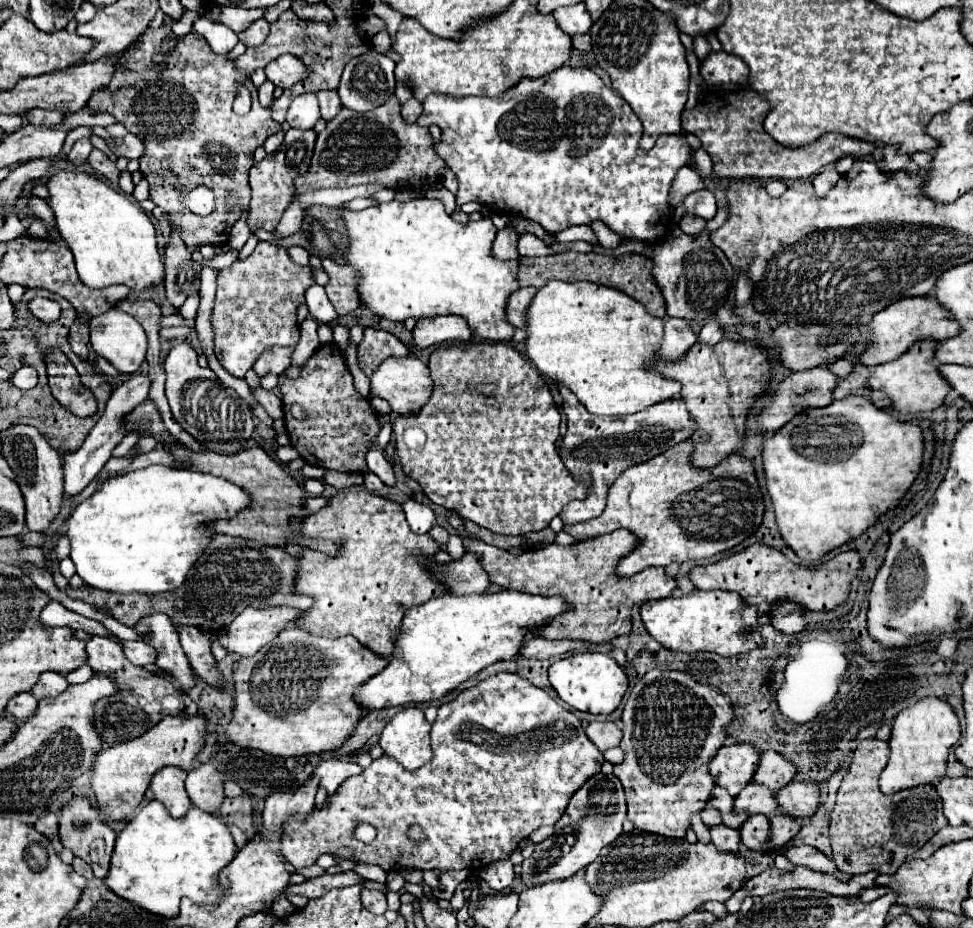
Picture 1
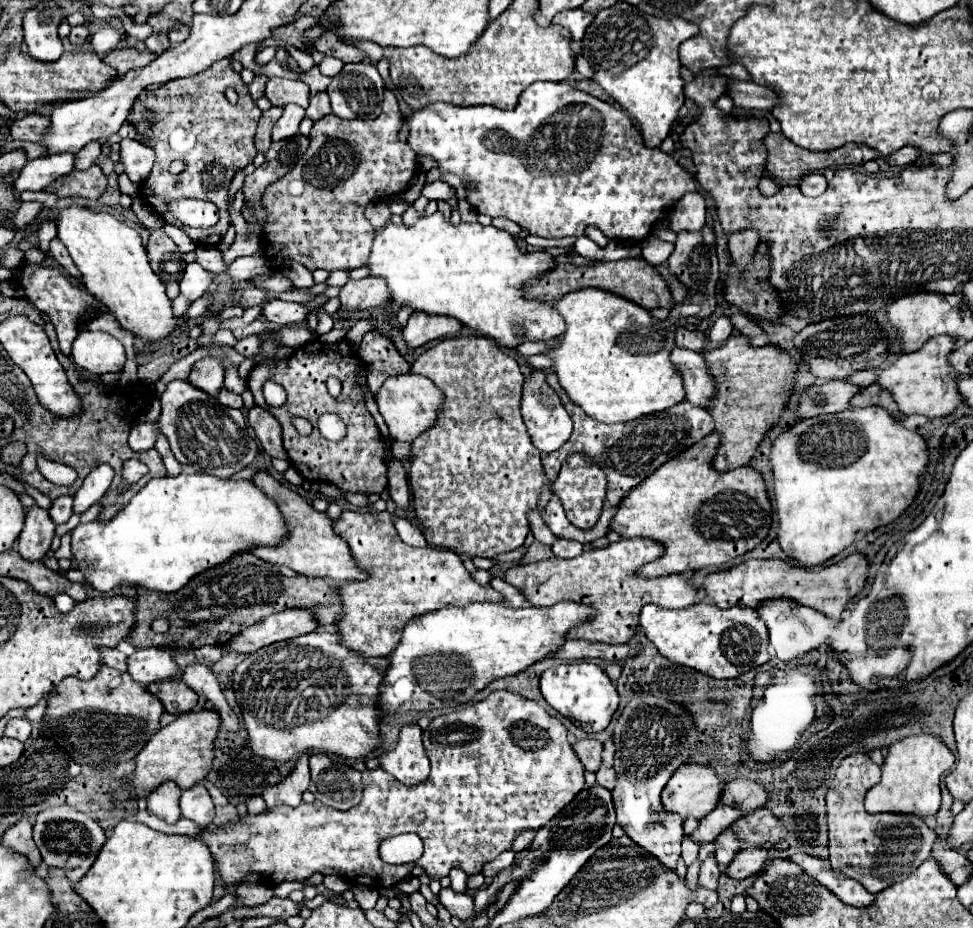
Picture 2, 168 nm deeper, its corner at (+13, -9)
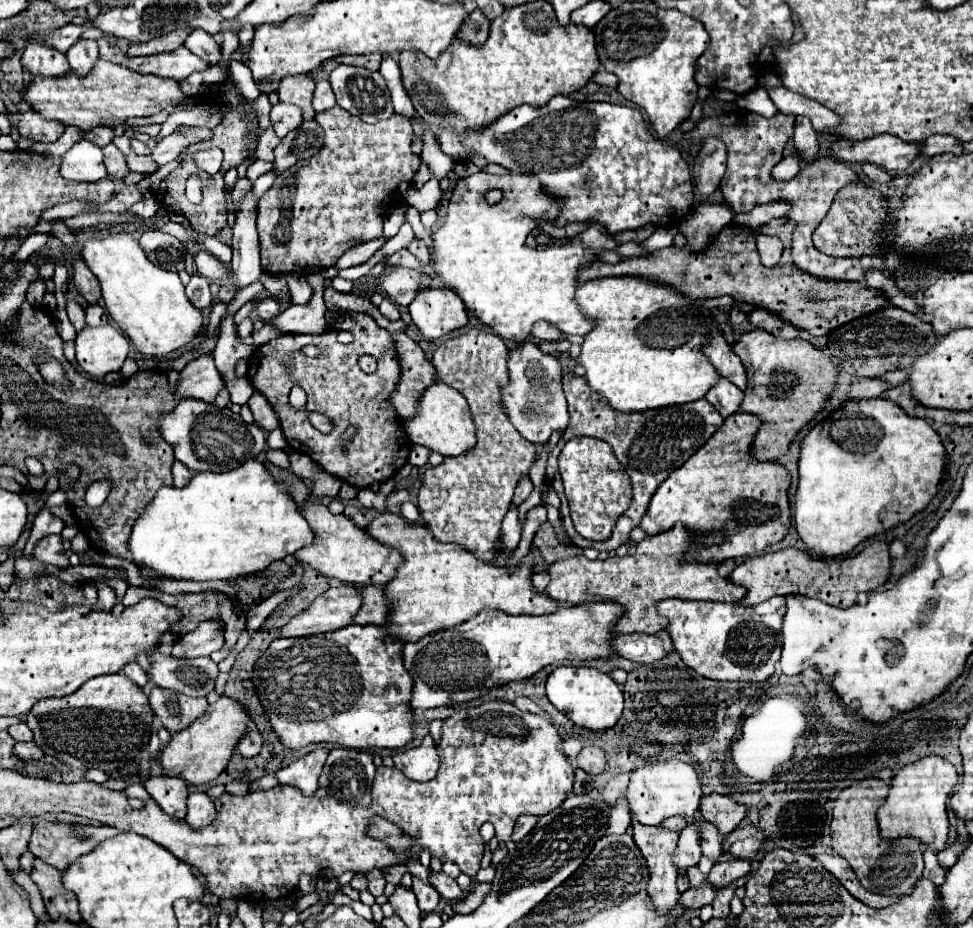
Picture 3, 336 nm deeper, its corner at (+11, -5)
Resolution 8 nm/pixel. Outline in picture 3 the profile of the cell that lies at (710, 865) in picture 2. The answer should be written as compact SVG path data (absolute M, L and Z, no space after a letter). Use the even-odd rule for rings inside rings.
M703 882L701 886L697 886L697 888L691 886L687 892L683 892L681 898L679 898L679 902L683 904L685 910L701 908L705 904L711 904L713 898L715 898L715 894L717 894L717 890L709 882Z

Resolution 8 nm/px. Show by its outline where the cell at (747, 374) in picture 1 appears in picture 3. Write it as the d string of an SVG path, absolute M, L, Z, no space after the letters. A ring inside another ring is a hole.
M757 328L745 332L733 344L733 352L741 358L747 372L741 412L755 414L761 420L751 444L751 456L761 462L777 460L787 452L793 436L823 408L837 378L837 366L825 352L803 338L775 338Z

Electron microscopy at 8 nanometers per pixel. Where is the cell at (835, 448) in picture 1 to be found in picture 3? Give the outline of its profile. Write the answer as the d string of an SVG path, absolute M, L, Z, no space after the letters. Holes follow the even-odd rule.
M871 398L871 400L859 400L859 402L849 400L845 406L833 410L833 414L829 418L817 422L801 442L799 486L797 486L797 494L795 494L795 528L797 528L797 534L805 542L805 546L809 550L813 550L817 556L823 556L823 558L843 556L843 554L851 552L865 538L871 538L871 536L881 534L881 532L885 532L885 530L889 530L889 528L893 528L901 522L907 522L915 512L921 512L937 492L937 484L941 480L943 464L945 464L945 448L941 444L941 438L925 420L907 416L895 402L885 400L885 398Z

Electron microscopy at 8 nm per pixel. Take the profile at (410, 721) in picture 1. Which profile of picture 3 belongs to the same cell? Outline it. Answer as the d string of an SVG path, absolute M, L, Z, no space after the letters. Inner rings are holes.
M425 736L423 742L415 748L409 748L393 756L395 768L401 770L409 780L427 782L435 778L439 768L439 756L435 752L435 742L431 736Z

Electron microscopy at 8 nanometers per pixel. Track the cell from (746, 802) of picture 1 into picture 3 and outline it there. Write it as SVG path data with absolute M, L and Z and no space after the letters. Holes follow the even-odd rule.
M697 822L687 824L687 828L681 830L679 846L675 850L675 866L677 868L689 868L699 862L701 858L701 826Z

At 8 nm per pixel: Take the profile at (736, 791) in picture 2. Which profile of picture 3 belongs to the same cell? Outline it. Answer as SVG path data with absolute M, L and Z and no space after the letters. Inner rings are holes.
M707 794L703 798L699 812L707 822L715 824L719 828L719 832L729 834L747 816L747 806L739 804L729 794Z

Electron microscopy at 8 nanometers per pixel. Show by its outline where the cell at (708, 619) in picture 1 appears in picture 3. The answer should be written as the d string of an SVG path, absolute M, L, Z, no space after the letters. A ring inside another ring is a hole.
M783 596L747 608L739 604L693 602L681 598L657 602L657 614L669 620L665 630L673 640L673 648L689 668L711 680L767 680L775 672L775 662L781 654L783 612Z

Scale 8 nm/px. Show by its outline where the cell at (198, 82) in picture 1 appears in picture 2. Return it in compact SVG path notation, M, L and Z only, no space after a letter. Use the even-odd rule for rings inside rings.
M219 60L211 68L195 74L191 78L181 78L159 86L157 90L143 90L133 104L129 114L129 124L137 128L137 132L147 140L157 154L155 168L151 176L143 182L141 194L143 198L161 214L167 224L183 228L195 242L217 246L229 228L229 212L227 212L227 190L231 178L237 170L245 168L253 162L257 150L253 144L255 128L261 118L261 110L255 100L249 96L249 88L243 84L241 76L233 72L231 62ZM233 88L239 94L239 102L233 106L225 98L225 90ZM153 124L153 126L151 126ZM233 128L237 132L233 134ZM241 130L241 132L239 132ZM181 158L187 162L187 170L179 176L169 174L169 164ZM181 182L181 184L179 184ZM181 198L209 200L219 208L221 220L213 228L185 228L171 212L169 202Z

